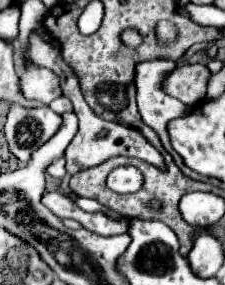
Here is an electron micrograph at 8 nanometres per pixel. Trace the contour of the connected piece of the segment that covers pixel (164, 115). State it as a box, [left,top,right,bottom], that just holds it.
[135,60,191,160]

